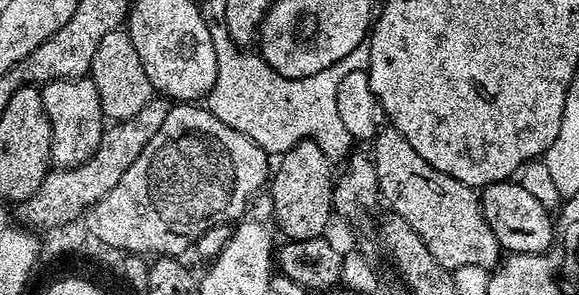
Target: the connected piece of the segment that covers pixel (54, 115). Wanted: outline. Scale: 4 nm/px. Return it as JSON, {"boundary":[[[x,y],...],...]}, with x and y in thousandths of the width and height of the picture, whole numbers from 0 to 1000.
{"boundary":[[[157,258],[131,261],[126,275],[81,278],[69,319],[90,434],[90,559],[107,573],[145,559],[162,512],[169,512],[183,434],[169,295],[162,295]]]}

